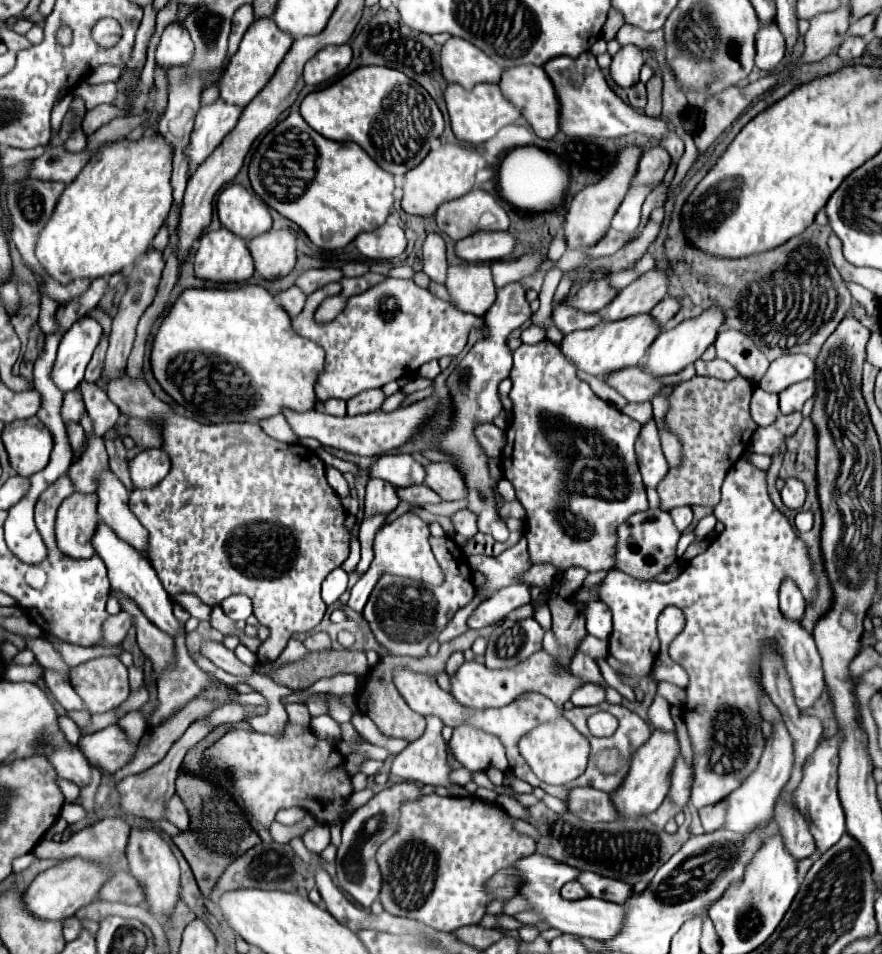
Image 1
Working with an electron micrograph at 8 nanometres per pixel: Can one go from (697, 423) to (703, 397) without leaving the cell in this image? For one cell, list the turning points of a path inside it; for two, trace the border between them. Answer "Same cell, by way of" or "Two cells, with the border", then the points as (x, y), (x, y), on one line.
Same cell, by way of (701, 409)

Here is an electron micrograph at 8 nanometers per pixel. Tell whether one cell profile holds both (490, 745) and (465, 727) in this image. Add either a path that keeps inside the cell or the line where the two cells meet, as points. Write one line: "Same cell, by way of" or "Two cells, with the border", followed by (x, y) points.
Same cell, by way of (483, 749)

